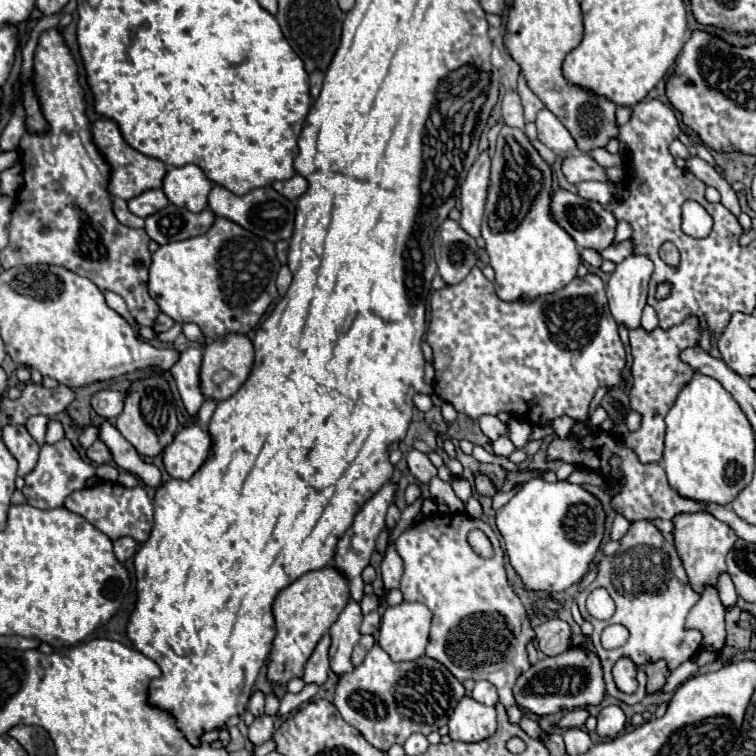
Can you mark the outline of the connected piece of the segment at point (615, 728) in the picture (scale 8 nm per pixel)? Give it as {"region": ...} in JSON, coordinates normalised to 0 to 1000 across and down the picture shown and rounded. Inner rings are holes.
{"region":[[[816,933],[798,935],[790,946],[790,972],[792,975],[813,975],[827,962],[827,943]]]}

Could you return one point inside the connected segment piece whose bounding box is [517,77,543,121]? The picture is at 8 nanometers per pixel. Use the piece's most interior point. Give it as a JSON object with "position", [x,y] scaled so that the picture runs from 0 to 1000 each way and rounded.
{"position":[704,138]}

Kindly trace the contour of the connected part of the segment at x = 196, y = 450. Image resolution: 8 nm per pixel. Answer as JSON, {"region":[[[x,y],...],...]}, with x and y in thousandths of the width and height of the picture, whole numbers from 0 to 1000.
{"region":[[[263,562],[239,567],[229,586],[216,594],[218,623],[229,634],[250,634],[276,604],[279,578]]]}

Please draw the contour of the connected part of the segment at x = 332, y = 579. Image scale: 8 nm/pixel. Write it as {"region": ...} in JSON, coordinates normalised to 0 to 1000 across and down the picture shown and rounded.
{"region":[[[438,747],[406,755],[382,776],[377,776],[361,798],[366,843],[361,848],[353,896],[361,903],[380,903],[388,896],[401,896],[401,880],[411,869],[417,853],[435,835],[435,829],[443,824],[443,819],[462,795],[464,795],[462,769],[448,753]]]}

